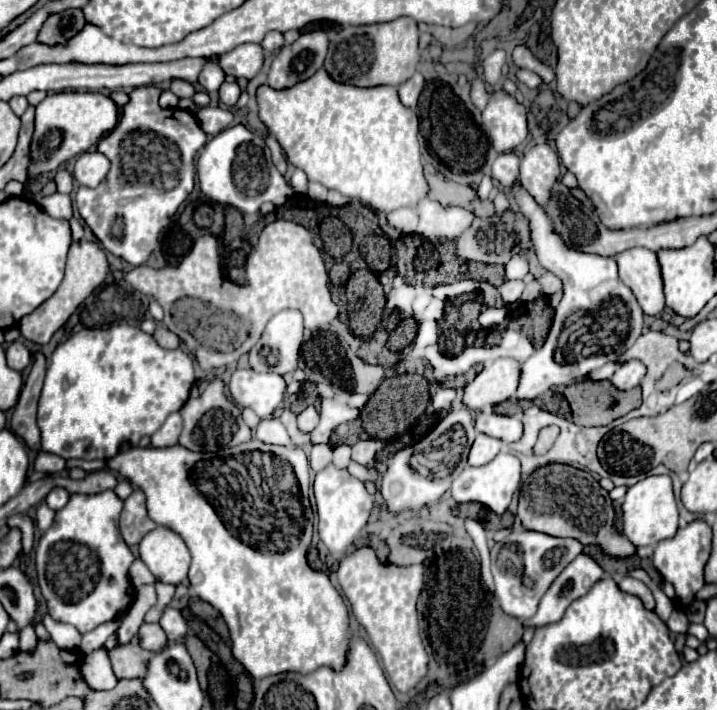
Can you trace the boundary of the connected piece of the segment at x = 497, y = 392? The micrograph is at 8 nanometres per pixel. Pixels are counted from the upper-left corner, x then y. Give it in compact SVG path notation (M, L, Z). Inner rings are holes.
M501 358L487 364L477 378L465 386L463 404L471 410L501 404L515 396L519 384L519 362L513 358Z

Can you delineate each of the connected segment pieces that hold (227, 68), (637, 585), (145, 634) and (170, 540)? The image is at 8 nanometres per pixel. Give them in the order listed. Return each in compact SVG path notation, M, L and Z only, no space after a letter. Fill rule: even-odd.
M241 44L235 50L221 54L219 56L219 64L223 68L225 74L237 76L237 78L247 78L251 80L263 66L267 58L267 50L263 50L263 46L259 44Z
M623 576L623 578L617 580L617 586L619 586L623 592L627 592L627 594L637 596L647 610L653 610L653 608L655 608L655 598L653 598L651 590L649 590L641 580L635 580L635 578L631 578L631 576Z
M143 624L139 628L141 646L149 652L159 652L167 646L167 636L159 624Z
M157 526L139 542L139 558L147 564L155 580L177 586L187 578L191 554L179 534Z

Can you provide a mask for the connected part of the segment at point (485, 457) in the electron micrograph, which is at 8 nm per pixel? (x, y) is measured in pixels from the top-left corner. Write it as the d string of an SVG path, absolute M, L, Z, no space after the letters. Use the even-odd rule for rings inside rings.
M477 434L475 442L471 446L471 452L469 452L469 466L483 466L483 464L491 462L499 454L501 446L503 446L501 440Z

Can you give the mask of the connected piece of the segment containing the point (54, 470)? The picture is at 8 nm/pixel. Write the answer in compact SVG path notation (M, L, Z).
M39 452L37 460L35 460L35 470L39 472L49 472L49 474L59 474L61 470L65 470L67 460L63 460L61 456L49 454L49 452Z

